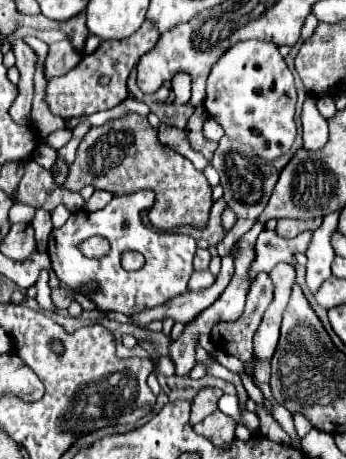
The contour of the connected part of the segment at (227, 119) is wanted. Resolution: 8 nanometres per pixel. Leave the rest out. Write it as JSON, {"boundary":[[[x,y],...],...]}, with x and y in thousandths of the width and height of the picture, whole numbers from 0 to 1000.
{"boundary":[[[720,85],[668,98],[610,146],[587,233],[645,277],[650,298],[720,316],[754,346],[795,351],[853,312],[853,224],[847,163],[806,107],[777,89]]]}

